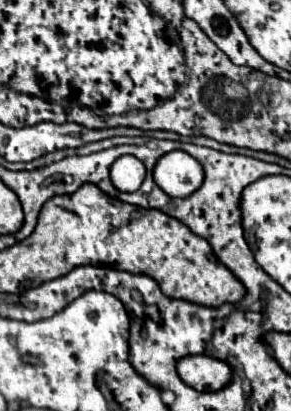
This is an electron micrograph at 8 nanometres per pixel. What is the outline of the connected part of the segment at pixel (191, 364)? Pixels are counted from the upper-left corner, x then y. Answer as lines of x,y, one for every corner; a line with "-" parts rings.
190,355
180,359
178,375
196,391
220,391
232,381
232,369
228,363
208,355

